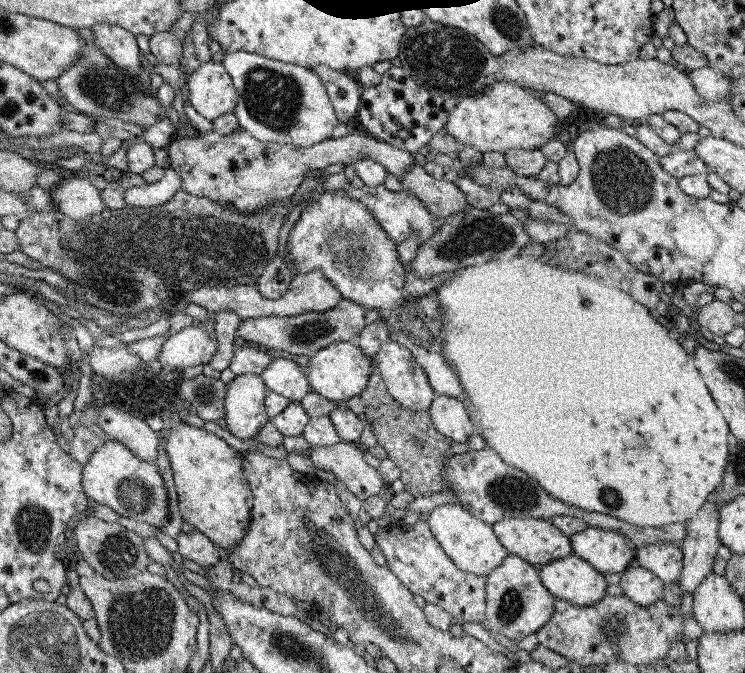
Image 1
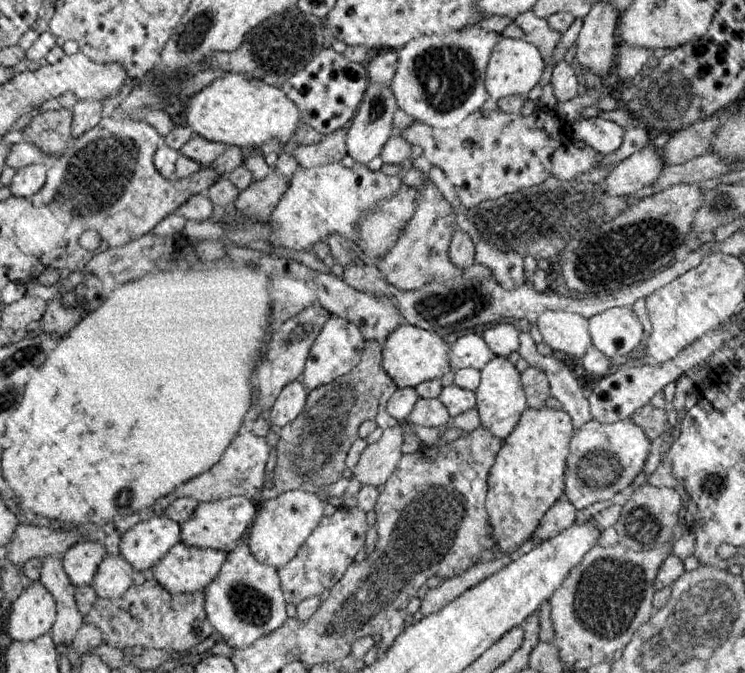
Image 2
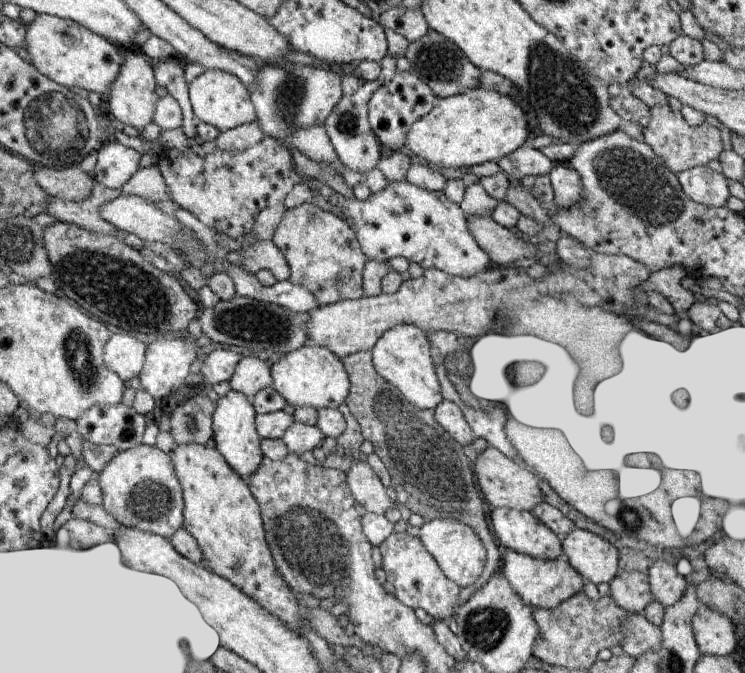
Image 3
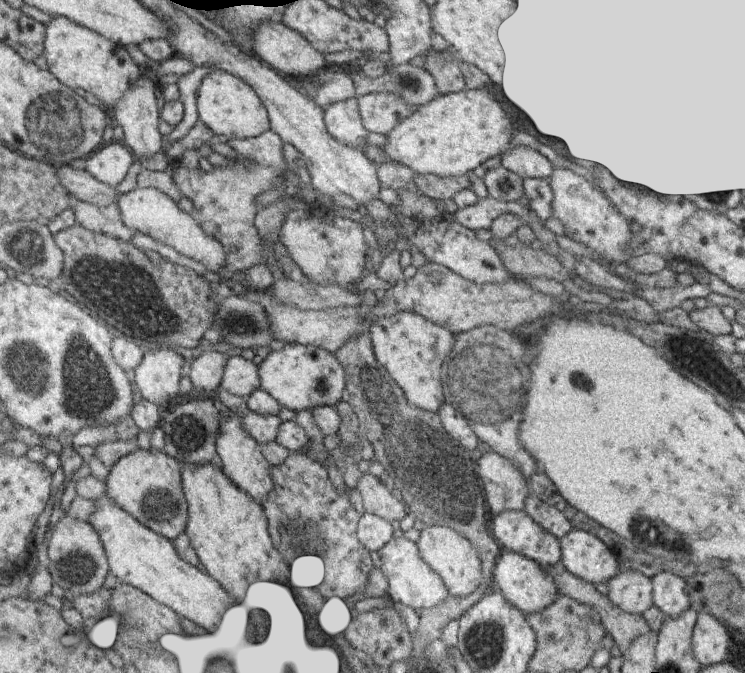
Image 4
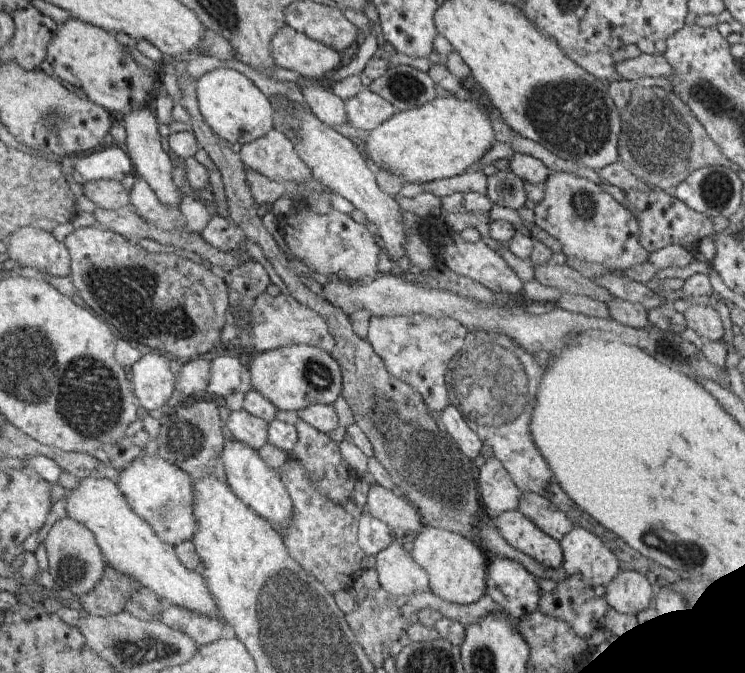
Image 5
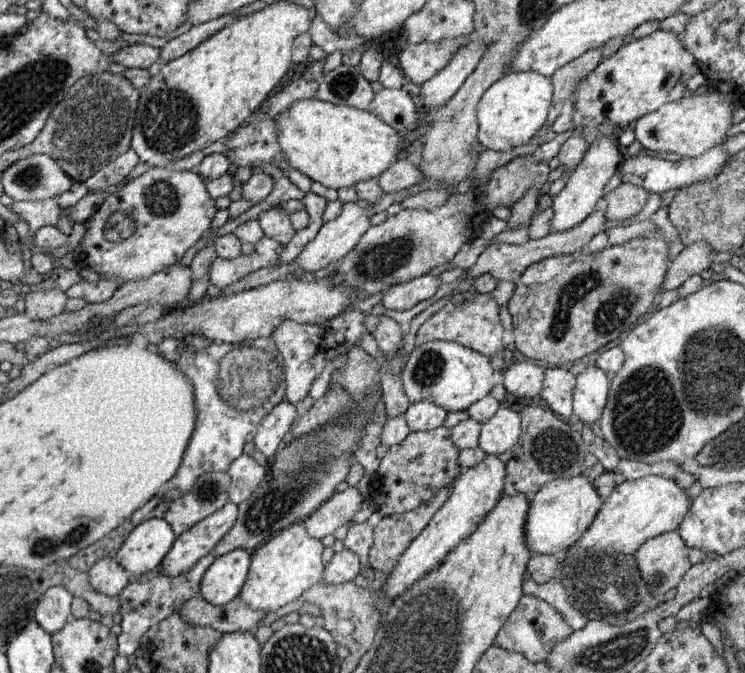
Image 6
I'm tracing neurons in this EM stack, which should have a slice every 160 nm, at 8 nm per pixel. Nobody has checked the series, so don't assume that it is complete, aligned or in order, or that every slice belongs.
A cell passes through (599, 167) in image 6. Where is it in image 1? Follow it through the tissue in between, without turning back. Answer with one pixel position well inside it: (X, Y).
(118, 45)

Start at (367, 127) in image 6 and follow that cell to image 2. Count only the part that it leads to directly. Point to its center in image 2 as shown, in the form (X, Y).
(232, 111)

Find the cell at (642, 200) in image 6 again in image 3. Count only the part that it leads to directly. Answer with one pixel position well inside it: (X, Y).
(73, 183)

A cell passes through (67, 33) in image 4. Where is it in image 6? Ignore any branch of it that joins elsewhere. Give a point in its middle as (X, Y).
(630, 83)

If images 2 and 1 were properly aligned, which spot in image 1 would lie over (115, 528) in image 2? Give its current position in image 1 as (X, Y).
(629, 537)

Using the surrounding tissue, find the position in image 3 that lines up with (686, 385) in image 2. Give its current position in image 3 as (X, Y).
(52, 418)

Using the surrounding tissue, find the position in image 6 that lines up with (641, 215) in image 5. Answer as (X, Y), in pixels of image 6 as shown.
(103, 202)

